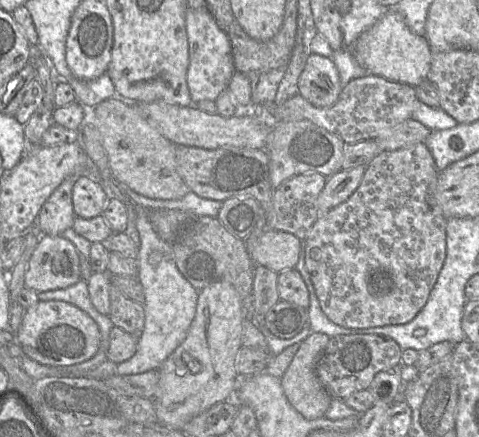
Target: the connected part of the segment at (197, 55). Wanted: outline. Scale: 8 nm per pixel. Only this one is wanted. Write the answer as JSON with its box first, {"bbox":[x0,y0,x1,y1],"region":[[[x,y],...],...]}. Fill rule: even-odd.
{"bbox":[185,7,235,104],"region":[[[206,7],[188,8],[185,26],[189,51],[187,86],[192,103],[196,104],[202,100],[215,101],[223,91],[227,90],[235,72],[230,40]]]}

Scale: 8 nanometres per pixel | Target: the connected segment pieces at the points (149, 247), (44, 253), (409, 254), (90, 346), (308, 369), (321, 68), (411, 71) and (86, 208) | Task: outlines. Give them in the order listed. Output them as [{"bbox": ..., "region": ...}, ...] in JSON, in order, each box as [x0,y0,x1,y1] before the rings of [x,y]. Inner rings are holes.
[{"bbox":[117,206,199,376],"region":[[[138,206],[136,227],[140,237],[138,250],[138,273],[145,295],[143,308],[145,323],[137,341],[137,350],[129,360],[117,365],[119,376],[141,374],[157,370],[176,350],[187,336],[188,329],[195,317],[199,291],[180,273],[174,261],[173,243],[162,240],[149,221],[150,210]],[[158,250],[163,253],[162,261],[155,267],[148,262],[149,254]]]},{"bbox":[25,234,82,292],"region":[[[41,234],[28,263],[25,287],[36,292],[65,289],[82,279],[79,253],[61,235]]]},{"bbox":[305,142,447,328],"region":[[[424,142],[406,148],[379,153],[367,166],[356,191],[343,203],[334,207],[314,222],[307,238],[305,266],[316,297],[324,314],[334,324],[344,328],[372,328],[402,325],[412,321],[425,306],[446,258],[447,219],[436,199],[438,174],[433,156]]]},{"bbox":[14,300,100,367],"region":[[[50,300],[25,310],[14,342],[20,344],[26,356],[42,365],[67,367],[91,359],[100,340],[99,327],[87,313],[67,302]]]},{"bbox":[281,332,333,420],"region":[[[312,332],[303,342],[295,354],[291,364],[281,378],[282,387],[289,403],[307,420],[325,417],[333,399],[320,383],[316,374],[316,365],[325,350],[330,337],[324,333]]]},{"bbox":[298,53,342,107],"region":[[[312,53],[298,79],[299,94],[317,107],[330,107],[338,100],[342,89],[333,61]]]},{"bbox":[353,11,432,87],"region":[[[387,11],[353,46],[353,57],[369,74],[415,87],[427,80],[432,50],[425,36],[413,33],[395,11]]]},{"bbox":[72,174,109,219],"region":[[[80,174],[72,190],[73,208],[75,215],[91,219],[102,215],[109,200],[101,184],[85,174]]]}]

